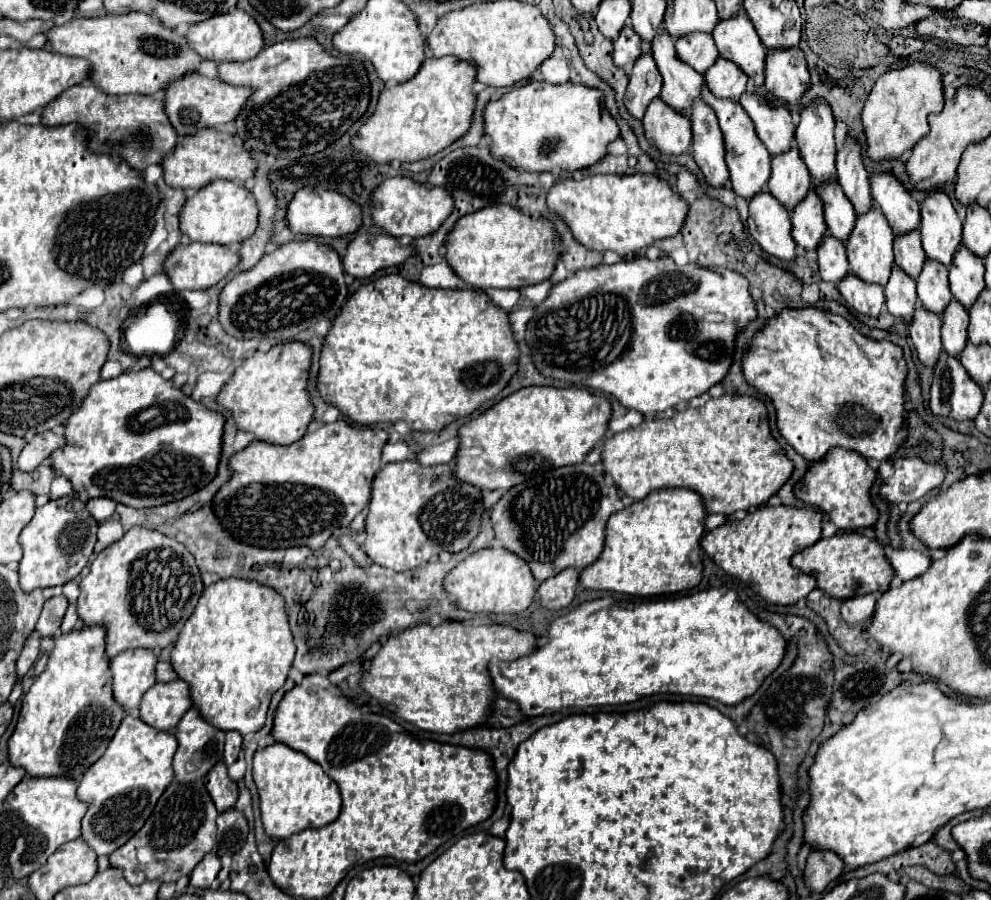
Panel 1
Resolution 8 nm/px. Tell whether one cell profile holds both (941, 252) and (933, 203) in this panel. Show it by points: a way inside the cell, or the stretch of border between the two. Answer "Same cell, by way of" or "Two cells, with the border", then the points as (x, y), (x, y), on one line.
Same cell, by way of (934, 250), (939, 220)

